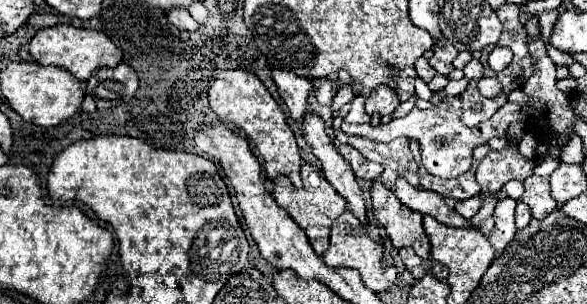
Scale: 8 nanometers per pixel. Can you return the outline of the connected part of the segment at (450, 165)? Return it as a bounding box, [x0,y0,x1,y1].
[341,95,553,179]

